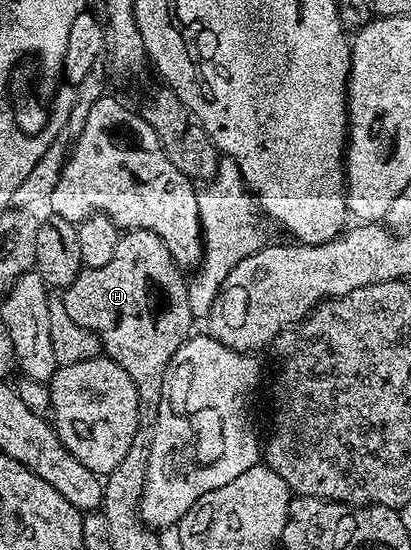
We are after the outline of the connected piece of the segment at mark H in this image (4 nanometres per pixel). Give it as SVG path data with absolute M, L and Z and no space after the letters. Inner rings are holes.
M127 230L120 235L117 250L113 250L113 258L109 258L106 266L84 268L77 274L77 278L73 278L71 285L61 292L65 314L69 314L69 318L73 318L77 326L92 332L99 340L107 359L117 362L117 366L121 366L121 370L125 370L125 374L133 378L133 386L137 386L139 425L137 434L133 438L133 446L129 446L125 458L121 458L121 462L117 462L116 468L102 481L101 511L103 517L113 526L131 524L139 516L139 503L143 501L153 434L161 406L163 375L167 372L173 354L177 354L177 350L193 332L191 329L193 317L187 297L188 281L185 276L183 280L182 275L184 276L184 273L169 254L169 246L165 246L165 242L157 238L157 234L149 230Z

